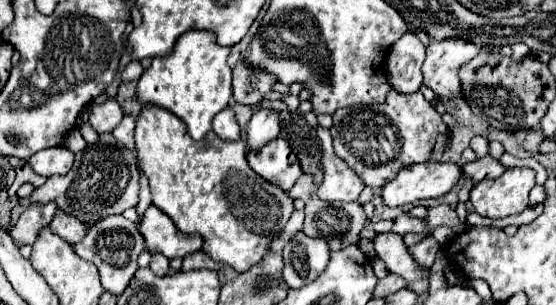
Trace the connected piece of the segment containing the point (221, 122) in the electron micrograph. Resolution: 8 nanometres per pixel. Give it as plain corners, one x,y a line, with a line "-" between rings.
228,107
214,119
214,133
224,141
240,141
240,125
236,123
234,111

